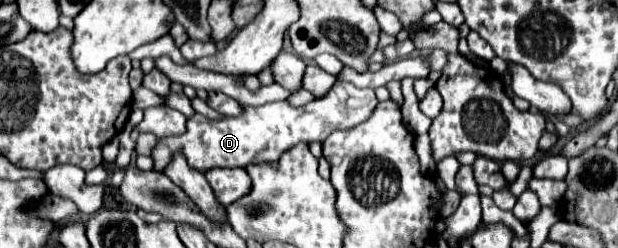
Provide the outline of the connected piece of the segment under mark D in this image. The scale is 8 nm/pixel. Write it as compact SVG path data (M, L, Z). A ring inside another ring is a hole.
M336 82L330 92L320 98L312 100L306 106L292 108L288 102L270 102L256 108L244 108L244 114L238 118L222 118L222 120L208 120L200 114L194 114L188 120L188 130L182 136L170 136L158 140L152 158L154 170L164 170L170 162L174 152L182 152L190 166L200 172L206 172L214 166L218 168L244 168L248 164L262 164L262 162L276 162L282 152L292 148L298 142L310 144L312 140L322 142L334 130L348 130L354 128L374 112L378 98L370 88L358 88L350 82Z

